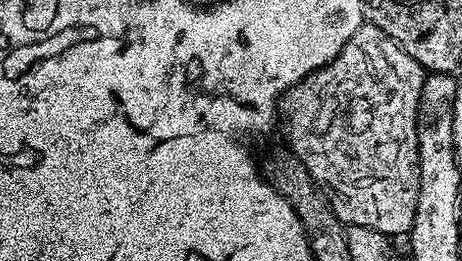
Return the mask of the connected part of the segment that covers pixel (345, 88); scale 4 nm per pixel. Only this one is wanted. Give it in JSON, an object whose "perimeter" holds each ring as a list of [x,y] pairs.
{"perimeter":[[[364,23],[353,31],[353,35],[345,43],[345,47],[332,59],[329,64],[322,65],[317,71],[313,71],[308,77],[303,77],[296,85],[289,87],[283,94],[277,109],[281,114],[281,125],[287,132],[287,145],[290,152],[305,167],[305,171],[315,183],[315,188],[323,194],[329,207],[334,211],[337,219],[345,226],[356,225],[357,227],[373,227],[373,231],[386,233],[388,237],[398,238],[398,233],[410,234],[413,227],[413,215],[417,215],[417,195],[419,194],[419,140],[417,139],[417,127],[419,126],[419,100],[423,90],[425,71],[408,55],[402,47],[381,27]]]}

